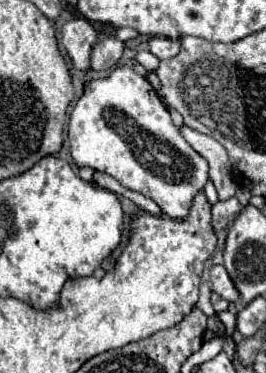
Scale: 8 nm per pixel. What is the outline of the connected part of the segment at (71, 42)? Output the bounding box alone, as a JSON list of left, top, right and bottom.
[63,18,97,72]

